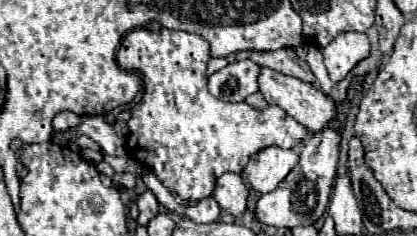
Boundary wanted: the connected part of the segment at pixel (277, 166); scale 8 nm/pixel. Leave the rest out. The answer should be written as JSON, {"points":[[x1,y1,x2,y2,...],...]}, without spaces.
{"points":[[271,146,251,156,243,174,253,190,257,190,259,194,267,194,279,186,279,182,293,170,297,162,299,156,293,150]]}

